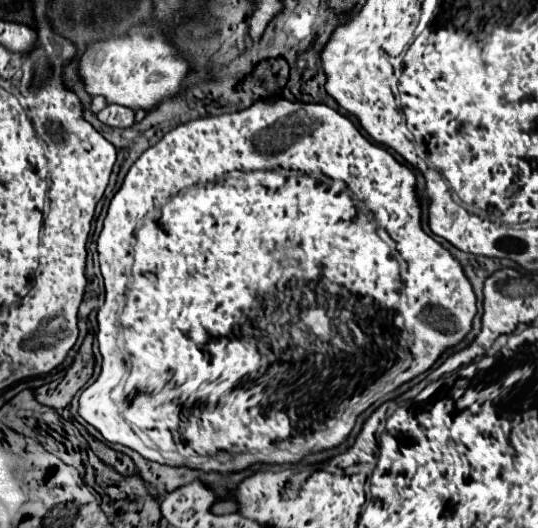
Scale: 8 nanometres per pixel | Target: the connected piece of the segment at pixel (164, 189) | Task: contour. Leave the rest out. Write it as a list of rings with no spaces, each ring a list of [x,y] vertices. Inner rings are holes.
[[[289,100],[255,102],[247,110],[191,120],[167,132],[155,146],[145,150],[139,156],[139,160],[129,168],[121,188],[117,190],[117,194],[109,204],[103,230],[97,238],[99,264],[105,280],[105,302],[97,314],[99,320],[97,340],[99,350],[103,354],[103,370],[101,376],[83,390],[79,398],[79,416],[91,426],[95,426],[107,442],[133,448],[147,460],[167,464],[167,450],[171,450],[169,462],[171,466],[187,464],[189,468],[199,468],[205,472],[241,470],[253,462],[279,462],[279,464],[297,462],[309,452],[341,444],[351,432],[355,418],[393,386],[393,380],[391,384],[379,386],[377,384],[379,376],[389,372],[389,378],[392,379],[392,375],[397,375],[395,376],[397,388],[403,382],[409,382],[411,378],[429,370],[445,348],[455,346],[465,338],[465,334],[471,330],[473,316],[477,312],[475,294],[467,276],[463,274],[461,264],[439,242],[435,242],[421,230],[419,220],[421,210],[417,206],[413,190],[415,190],[415,174],[409,166],[397,162],[385,148],[369,142],[353,126],[349,118],[341,116],[337,110],[325,104],[303,104]],[[377,228],[383,228],[395,240],[397,256],[393,256],[391,248],[377,236]],[[409,320],[411,322],[421,320],[419,336],[405,326],[409,324]],[[121,382],[123,396],[115,394],[115,400],[119,400],[117,406],[117,402],[111,398],[111,392]]]

